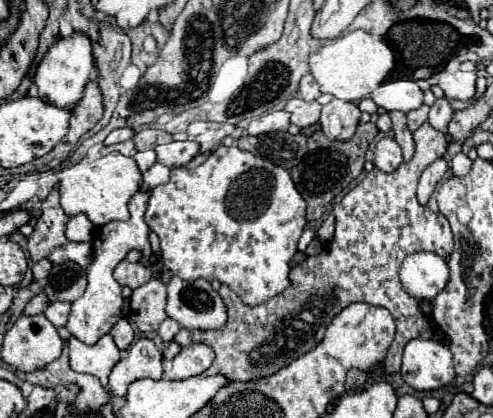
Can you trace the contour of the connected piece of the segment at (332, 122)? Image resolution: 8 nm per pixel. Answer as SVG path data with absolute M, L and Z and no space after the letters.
M334 99L322 107L320 125L322 125L324 135L330 141L348 141L348 139L352 139L358 123L360 123L360 115L362 115L362 111L358 109L356 103L346 103L346 101Z

